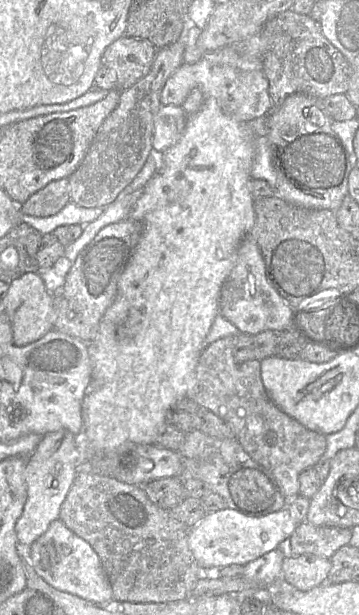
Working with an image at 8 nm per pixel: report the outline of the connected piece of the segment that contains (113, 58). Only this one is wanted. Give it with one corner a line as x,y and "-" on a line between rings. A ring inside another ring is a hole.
125,34
105,49
102,65
115,71
118,88
125,90
147,75
156,54
150,41

